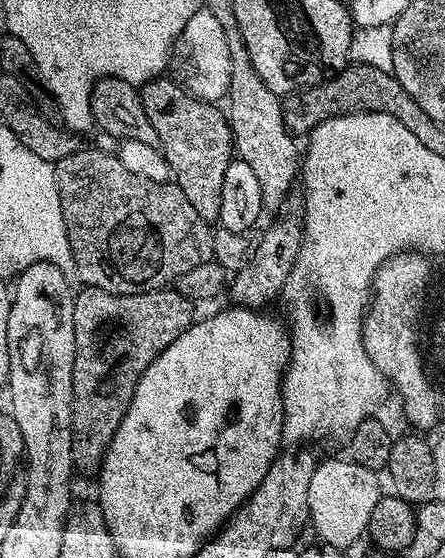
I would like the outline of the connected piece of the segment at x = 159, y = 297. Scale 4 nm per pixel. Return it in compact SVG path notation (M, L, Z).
M87 286L81 290L75 294L72 309L72 325L76 329L76 357L72 361L72 453L75 468L93 476L101 468L108 445L120 421L124 421L124 413L128 413L132 393L144 369L148 369L148 365L152 365L152 361L156 361L156 357L160 357L160 353L164 353L164 349L168 349L180 333L188 330L190 324L195 322L196 314L195 304L176 289L145 291L135 295L113 295L104 289Z

